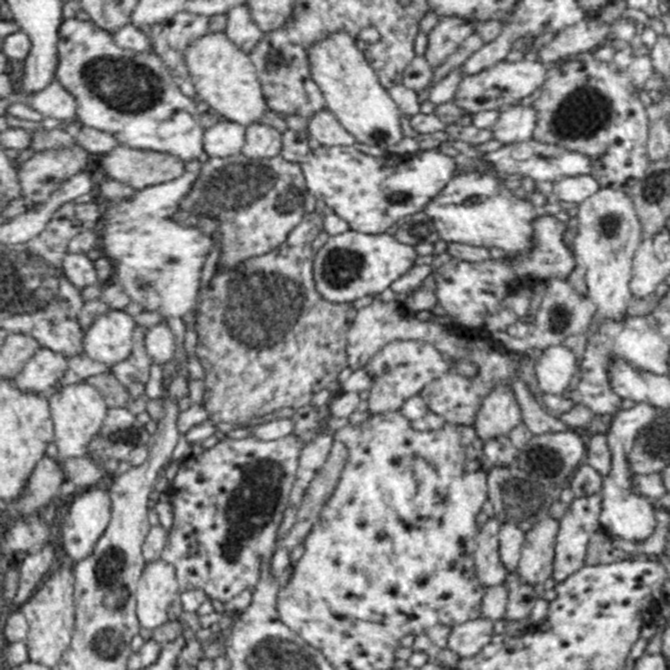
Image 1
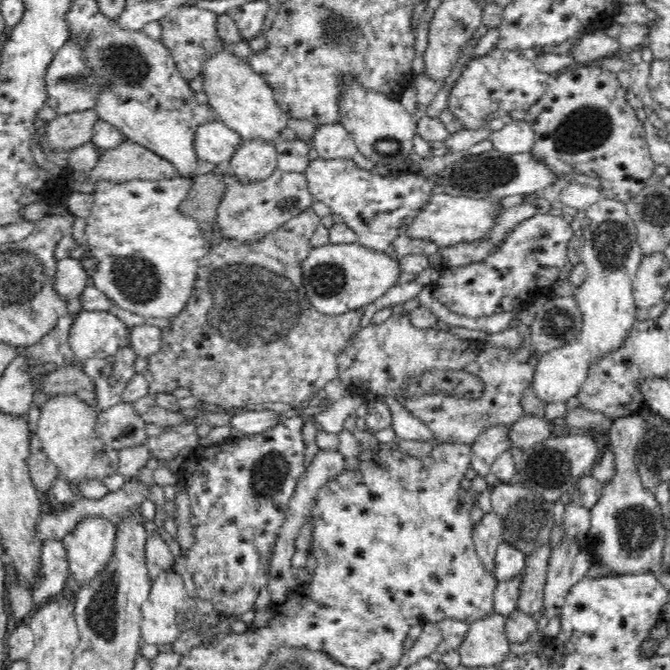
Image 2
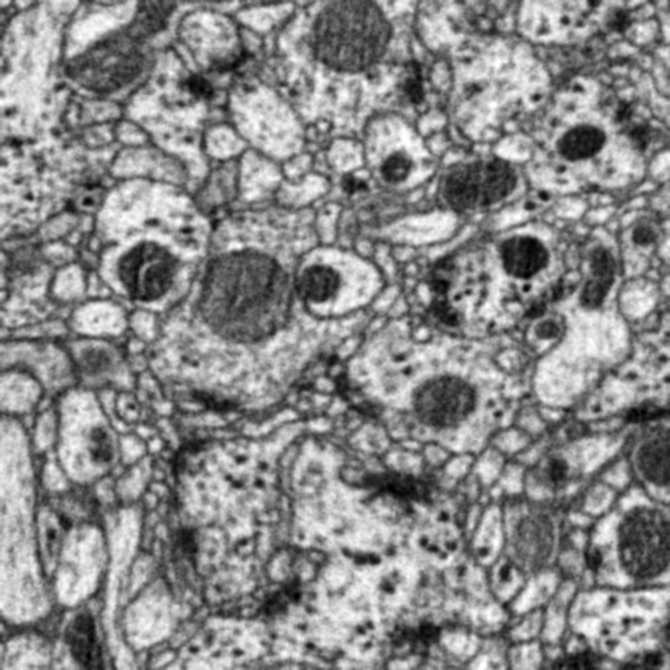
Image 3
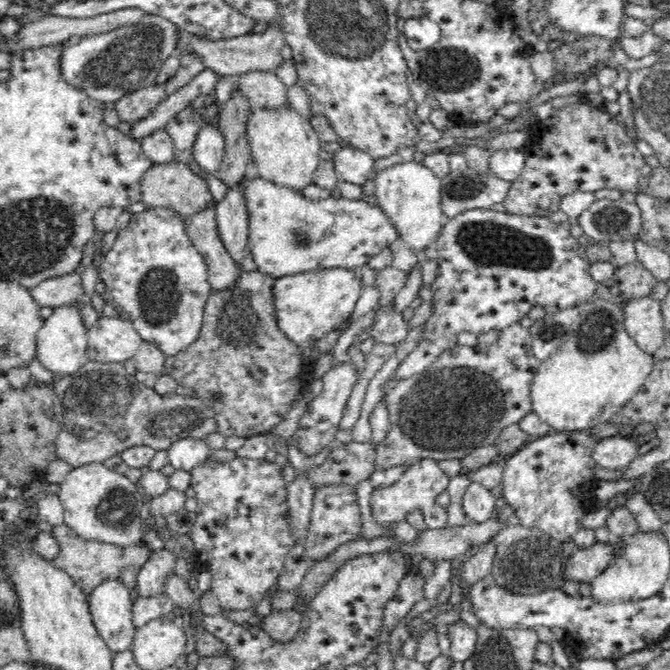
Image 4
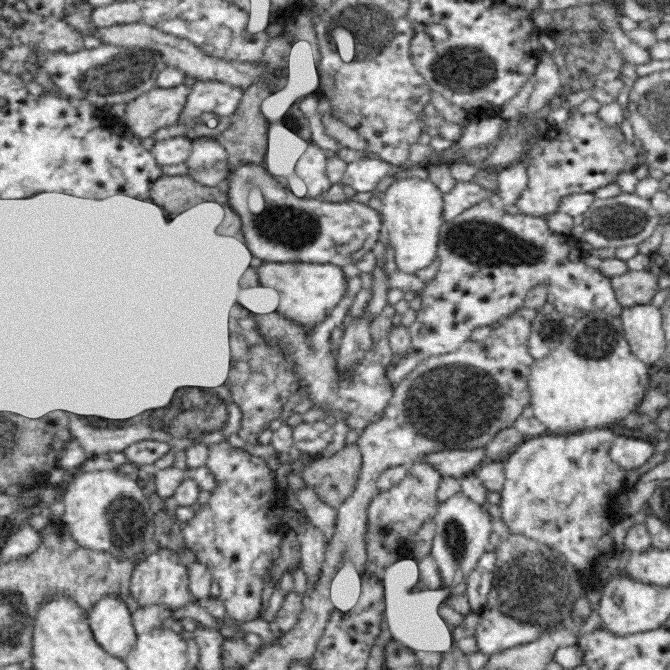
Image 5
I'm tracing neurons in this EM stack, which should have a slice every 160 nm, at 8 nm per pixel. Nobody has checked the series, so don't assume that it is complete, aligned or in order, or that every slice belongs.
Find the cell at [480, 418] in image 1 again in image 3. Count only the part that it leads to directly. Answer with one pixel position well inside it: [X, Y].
[488, 467]

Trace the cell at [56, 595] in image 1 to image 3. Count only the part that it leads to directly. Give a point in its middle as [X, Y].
[28, 656]

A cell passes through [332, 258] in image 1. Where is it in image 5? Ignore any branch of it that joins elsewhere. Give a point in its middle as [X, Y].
[306, 294]

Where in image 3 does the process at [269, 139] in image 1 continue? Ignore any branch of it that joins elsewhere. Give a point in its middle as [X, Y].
[260, 179]

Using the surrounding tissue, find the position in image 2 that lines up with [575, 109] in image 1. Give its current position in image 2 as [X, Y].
[575, 114]

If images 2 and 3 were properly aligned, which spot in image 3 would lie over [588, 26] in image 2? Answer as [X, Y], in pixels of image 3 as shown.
[593, 28]

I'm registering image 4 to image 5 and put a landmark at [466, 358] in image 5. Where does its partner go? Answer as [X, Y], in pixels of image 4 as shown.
[470, 366]

